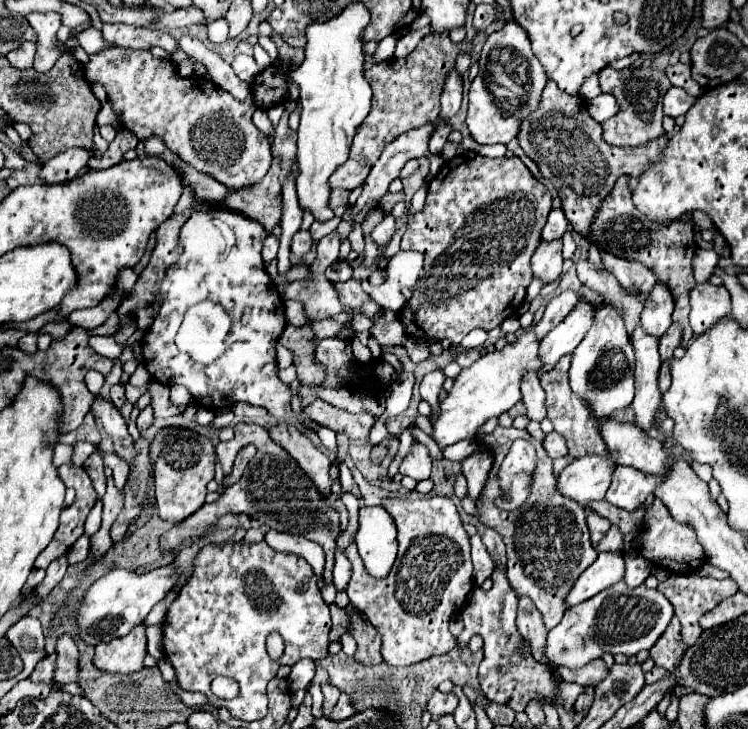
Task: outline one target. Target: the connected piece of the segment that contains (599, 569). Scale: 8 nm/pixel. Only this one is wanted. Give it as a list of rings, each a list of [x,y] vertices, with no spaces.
[[[621,550],[599,552],[599,558],[581,574],[581,578],[577,578],[573,590],[567,596],[567,608],[621,582],[623,572],[625,572],[625,560]]]

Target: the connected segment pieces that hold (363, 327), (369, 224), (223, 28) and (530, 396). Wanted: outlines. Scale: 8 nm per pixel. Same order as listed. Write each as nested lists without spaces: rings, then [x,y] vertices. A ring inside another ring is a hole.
[[[379,314],[376,315],[374,318],[369,319],[364,315],[354,316],[353,322],[351,322],[351,327],[356,332],[363,332],[363,331],[369,331],[374,322],[379,318]]]
[[[381,206],[373,208],[373,212],[369,212],[369,216],[365,216],[365,224],[361,224],[361,226],[363,226],[363,234],[365,234],[365,236],[371,234],[371,230],[383,220],[383,216],[385,216],[385,212],[381,210]]]
[[[221,18],[221,20],[215,20],[213,24],[209,24],[207,30],[209,30],[211,42],[225,42],[227,34],[229,34],[229,24],[227,24],[227,20]]]
[[[529,372],[523,378],[521,392],[523,392],[523,404],[527,408],[527,418],[533,421],[542,421],[547,416],[547,408],[545,408],[545,392],[539,384],[537,374]]]

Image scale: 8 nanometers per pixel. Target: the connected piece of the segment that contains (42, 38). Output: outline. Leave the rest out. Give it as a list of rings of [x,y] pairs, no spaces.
[[[31,12],[25,18],[29,18],[29,24],[37,34],[37,54],[33,64],[37,72],[47,72],[57,62],[57,56],[61,56],[61,52],[73,54],[71,48],[67,48],[57,40],[57,30],[61,28],[61,14]]]

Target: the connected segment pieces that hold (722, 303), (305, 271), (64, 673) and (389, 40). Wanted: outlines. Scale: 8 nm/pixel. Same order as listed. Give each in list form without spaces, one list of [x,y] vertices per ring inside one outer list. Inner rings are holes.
[[[709,282],[695,284],[689,292],[689,324],[693,330],[693,339],[711,328],[719,318],[729,314],[731,300],[729,292],[723,286],[713,286]]]
[[[293,265],[287,273],[287,282],[293,282],[293,280],[305,280],[309,278],[309,267],[306,265]]]
[[[73,634],[59,636],[59,648],[56,648],[58,659],[55,667],[54,680],[59,684],[77,682],[79,678],[79,648]]]
[[[393,34],[393,36],[387,36],[383,42],[379,42],[377,52],[373,54],[373,56],[375,56],[375,62],[385,62],[385,60],[393,58],[395,44],[397,44],[397,40],[399,40],[399,38],[401,38],[401,34]]]

